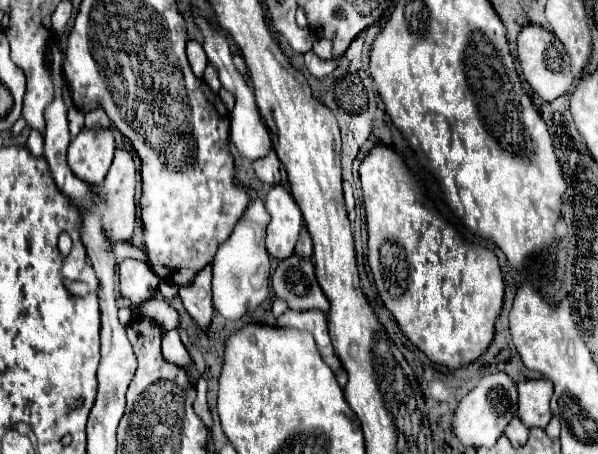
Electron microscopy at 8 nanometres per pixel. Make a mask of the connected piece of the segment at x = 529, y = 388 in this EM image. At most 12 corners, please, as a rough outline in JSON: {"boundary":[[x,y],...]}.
{"boundary":[[518,382],[518,418],[544,430],[552,418],[552,382]]}

